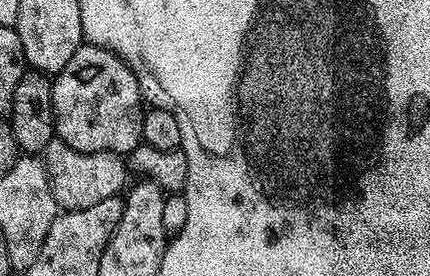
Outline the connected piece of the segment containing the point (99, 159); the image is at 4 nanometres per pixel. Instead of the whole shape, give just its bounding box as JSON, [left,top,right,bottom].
[42,139,130,211]

